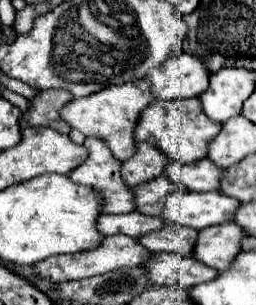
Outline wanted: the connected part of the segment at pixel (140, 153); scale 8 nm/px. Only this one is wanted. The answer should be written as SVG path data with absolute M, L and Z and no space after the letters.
M136 143L136 147L138 147L136 155L132 159L124 161L124 165L122 165L124 181L132 187L164 175L166 165L170 163L170 159L154 145Z

